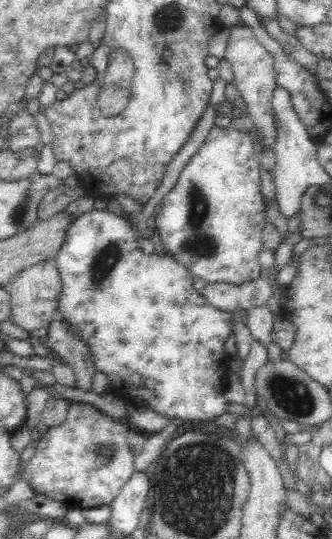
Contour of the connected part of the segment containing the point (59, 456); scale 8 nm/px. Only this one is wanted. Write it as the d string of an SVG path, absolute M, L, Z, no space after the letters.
M71 402L66 419L48 429L26 465L24 480L35 494L60 501L67 510L111 505L135 473L126 427L91 404Z

